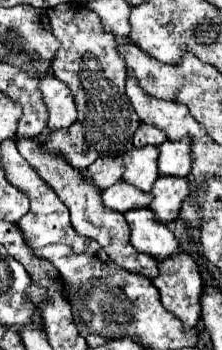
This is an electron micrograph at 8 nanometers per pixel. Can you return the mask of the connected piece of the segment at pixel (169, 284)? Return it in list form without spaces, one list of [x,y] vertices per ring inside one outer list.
[[[183,252],[175,262],[159,262],[159,276],[153,278],[153,284],[159,288],[163,308],[181,320],[183,330],[197,328],[203,282],[193,258]]]

